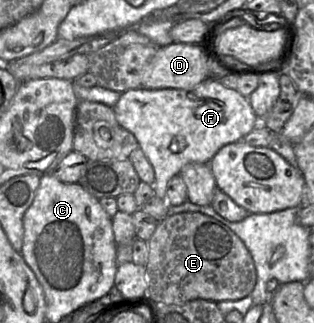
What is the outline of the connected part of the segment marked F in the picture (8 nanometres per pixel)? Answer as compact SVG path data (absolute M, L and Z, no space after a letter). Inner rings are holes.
M207 78L190 89L130 89L121 94L112 108L120 126L134 135L139 147L152 165L155 172L152 187L155 195L160 199L166 199L168 182L172 177L180 174L186 165L209 164L223 146L242 140L259 125L259 118L253 111L248 97L237 90L225 87L219 79L214 78Z

